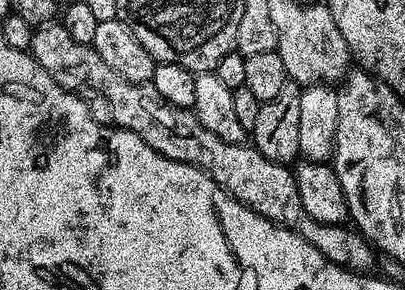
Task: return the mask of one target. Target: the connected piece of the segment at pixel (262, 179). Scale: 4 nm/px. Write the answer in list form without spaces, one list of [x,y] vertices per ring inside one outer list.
[[[52,20],[40,24],[34,29],[30,53],[48,74],[52,83],[62,91],[80,91],[81,87],[91,85],[101,90],[108,100],[111,122],[127,132],[138,134],[147,146],[151,146],[169,161],[183,162],[201,168],[228,193],[255,214],[267,218],[272,224],[290,228],[297,232],[323,258],[340,268],[365,274],[370,271],[375,257],[375,249],[360,232],[340,224],[320,224],[303,210],[303,201],[299,199],[296,175],[286,165],[269,161],[248,143],[233,144],[223,142],[217,134],[200,124],[194,111],[177,108],[166,102],[153,85],[133,84],[116,74],[111,66],[100,58],[90,44],[75,42],[68,34],[64,23]]]

